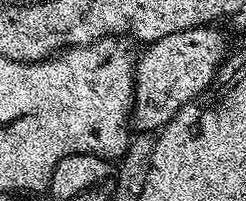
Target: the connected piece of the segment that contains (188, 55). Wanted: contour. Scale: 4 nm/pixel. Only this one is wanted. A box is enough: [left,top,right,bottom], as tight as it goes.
[130,27,229,135]

